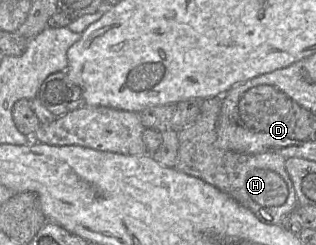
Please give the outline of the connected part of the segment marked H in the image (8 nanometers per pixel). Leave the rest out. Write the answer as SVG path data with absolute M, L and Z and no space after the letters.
M210 97L201 102L201 112L198 118L190 126L178 131L179 150L175 168L203 180L229 195L253 212L260 221L266 224L280 225L282 218L286 214L296 211L299 206L294 185L286 171L286 158L273 152L247 154L218 148L216 146L216 127L221 111L221 97Z

